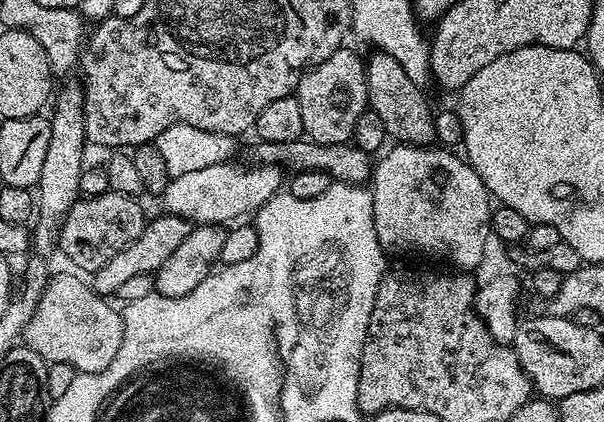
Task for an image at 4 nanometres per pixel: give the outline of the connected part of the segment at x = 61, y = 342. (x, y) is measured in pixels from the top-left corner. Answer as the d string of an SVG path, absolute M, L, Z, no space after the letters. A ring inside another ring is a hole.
M76 273L61 274L50 277L45 283L45 290L41 299L37 301L37 311L31 316L31 320L23 331L23 342L31 348L31 352L39 352L44 362L61 366L70 366L70 371L79 374L94 374L111 360L115 360L115 352L119 352L119 344L123 344L123 314L112 301L106 300L102 295L93 289L88 281L85 282Z

